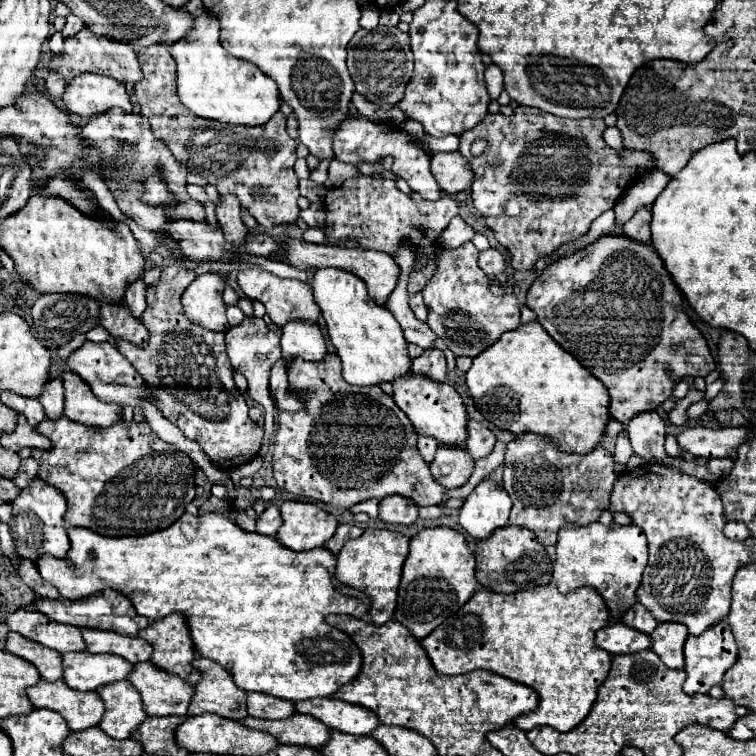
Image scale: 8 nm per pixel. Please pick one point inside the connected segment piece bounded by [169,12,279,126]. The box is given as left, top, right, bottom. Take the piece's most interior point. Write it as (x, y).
(211, 83)

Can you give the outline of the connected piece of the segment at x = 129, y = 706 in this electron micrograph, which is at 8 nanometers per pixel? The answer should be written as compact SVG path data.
M121 680L97 688L97 694L105 702L103 722L99 722L103 732L107 732L115 740L131 738L135 728L139 728L139 724L147 718L137 688L129 680Z

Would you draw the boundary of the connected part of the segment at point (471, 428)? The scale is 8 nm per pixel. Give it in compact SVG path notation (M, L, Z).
M473 418L467 420L467 440L465 440L465 446L467 446L467 450L471 452L471 456L475 460L487 456L493 450L495 442L497 442L497 438L495 438L495 434L489 428L485 428L481 422L477 422Z

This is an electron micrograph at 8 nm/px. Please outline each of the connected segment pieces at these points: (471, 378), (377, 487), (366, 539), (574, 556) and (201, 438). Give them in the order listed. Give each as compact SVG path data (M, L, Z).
M539 322L521 324L517 330L505 332L491 348L473 358L469 372L465 374L467 388L475 400L475 406L481 408L481 414L493 422L501 430L509 430L513 434L535 432L549 436L563 448L565 452L591 452L593 446L599 444L605 424L609 420L607 412L607 388L581 366L567 350L563 350Z
M327 354L321 362L295 360L295 364L289 364L289 388L299 402L303 402L303 408L299 412L277 414L273 470L279 488L295 496L305 496L347 510L363 500L381 500L391 494L407 496L419 506L443 502L447 488L433 480L429 464L421 458L411 420L393 402L393 396L379 390L379 386L347 384L341 376L341 360L337 354Z
M367 528L359 538L347 540L341 552L337 554L337 570L335 576L339 582L359 588L371 596L371 622L385 624L393 618L397 588L401 582L401 568L409 554L409 538L401 532L387 528Z
M593 522L587 526L567 524L557 536L557 560L553 566L553 580L561 594L577 590L581 586L593 586L609 606L611 618L619 616L635 604L637 588L641 584L641 574L647 564L647 538L639 526L621 526L611 522L609 526Z
M179 262L165 266L159 284L147 286L147 310L143 312L143 324L149 328L147 346L131 342L115 342L115 346L145 380L151 404L187 438L195 440L213 464L221 470L235 470L257 456L263 428L249 418L245 394L233 382L223 332L197 328L181 312L181 292L193 278L195 272Z

